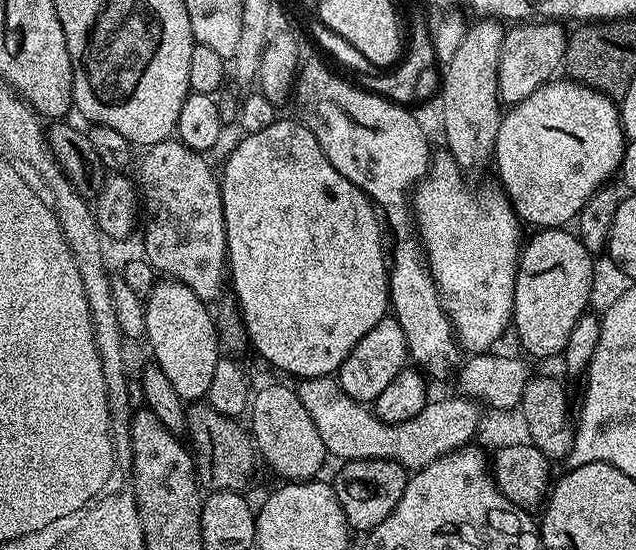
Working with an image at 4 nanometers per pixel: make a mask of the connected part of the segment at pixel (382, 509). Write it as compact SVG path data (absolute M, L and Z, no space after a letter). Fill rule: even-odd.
M369 458L355 462L343 461L338 475L332 478L340 508L346 517L346 523L355 531L369 532L375 530L396 508L400 496L404 496L408 471L400 464L383 458Z

